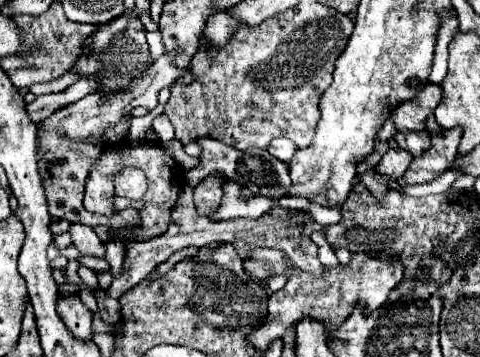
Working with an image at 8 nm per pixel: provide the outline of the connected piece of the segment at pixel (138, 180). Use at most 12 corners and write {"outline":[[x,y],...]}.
{"outline":[[141,170],[117,174],[119,196],[139,200],[145,194]]}

